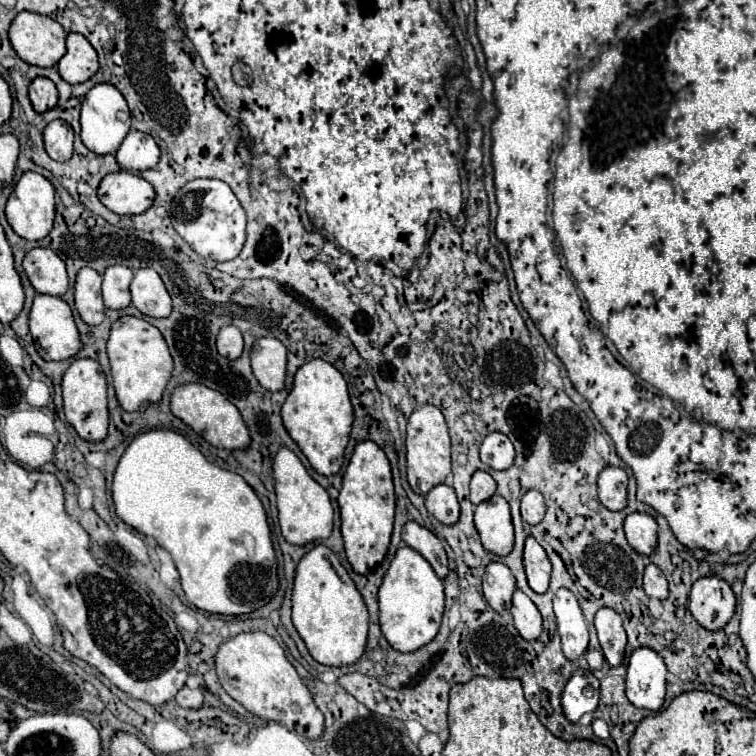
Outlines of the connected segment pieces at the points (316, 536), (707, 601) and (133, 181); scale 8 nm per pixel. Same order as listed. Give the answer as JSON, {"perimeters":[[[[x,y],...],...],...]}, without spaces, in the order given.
{"perimeters":[[[[281,448],[273,460],[273,476],[275,476],[275,494],[277,494],[277,510],[279,524],[285,540],[289,544],[307,546],[315,540],[323,540],[331,536],[333,530],[333,506],[327,490],[317,484],[301,460],[289,448]]],[[[717,576],[699,578],[689,594],[689,612],[705,630],[719,630],[735,614],[735,594]]],[[[115,172],[103,178],[99,186],[99,200],[119,216],[133,216],[145,212],[155,198],[155,188],[147,180],[131,172]]]]}

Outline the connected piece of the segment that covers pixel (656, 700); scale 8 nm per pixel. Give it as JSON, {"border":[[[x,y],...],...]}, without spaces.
{"border":[[[637,648],[629,658],[625,684],[633,706],[657,712],[665,702],[667,668],[663,658],[651,648]]]}

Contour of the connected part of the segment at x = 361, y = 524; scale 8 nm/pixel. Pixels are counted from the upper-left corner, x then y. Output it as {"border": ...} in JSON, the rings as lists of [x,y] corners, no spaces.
{"border":[[[359,442],[353,450],[351,462],[343,476],[343,488],[339,492],[341,510],[341,534],[345,542],[347,560],[357,574],[369,574],[377,568],[389,548],[393,518],[395,518],[395,492],[391,466],[385,452],[375,442]]]}

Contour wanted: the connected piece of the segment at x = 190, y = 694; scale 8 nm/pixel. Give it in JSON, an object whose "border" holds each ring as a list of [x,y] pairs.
{"border":[[[183,686],[177,696],[175,696],[177,704],[183,708],[191,708],[191,710],[199,710],[203,706],[203,694],[201,690],[191,690],[187,686]]]}

